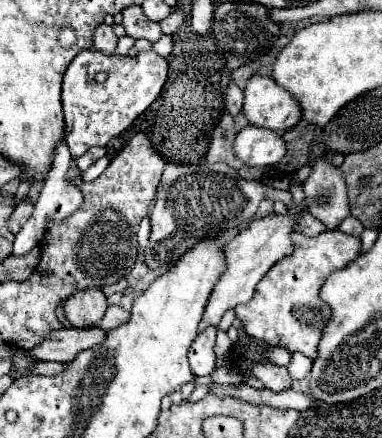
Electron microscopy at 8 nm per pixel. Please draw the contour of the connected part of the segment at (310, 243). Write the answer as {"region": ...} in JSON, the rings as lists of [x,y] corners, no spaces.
{"region":[[[326,231],[314,239],[296,233],[292,241],[296,245],[294,255],[282,259],[268,271],[268,275],[258,283],[254,297],[246,305],[236,307],[236,317],[242,319],[250,337],[266,341],[272,347],[284,347],[292,353],[298,351],[308,359],[316,359],[322,329],[330,319],[330,307],[318,297],[318,291],[332,271],[346,267],[354,257],[358,257],[360,239],[342,231]]]}

